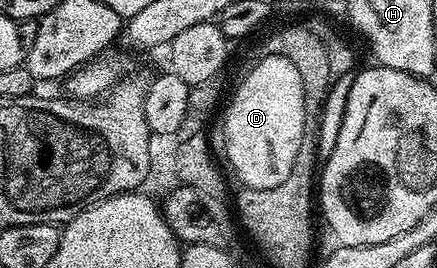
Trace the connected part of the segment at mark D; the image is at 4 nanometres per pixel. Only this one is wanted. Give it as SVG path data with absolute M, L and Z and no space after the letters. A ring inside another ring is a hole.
M265 54L265 59L260 59L248 71L248 76L241 81L236 87L236 92L232 95L232 100L228 103L228 112L222 117L222 124L225 131L225 151L223 158L228 159L228 163L232 166L232 171L241 180L243 186L253 187L254 189L274 189L278 185L282 185L282 181L286 181L286 177L290 177L290 169L294 169L296 158L298 157L298 145L302 145L302 133L304 132L304 122L306 121L306 105L304 104L304 86L302 85L302 73L298 73L298 65L294 65L294 61L286 61L286 57L281 55Z

